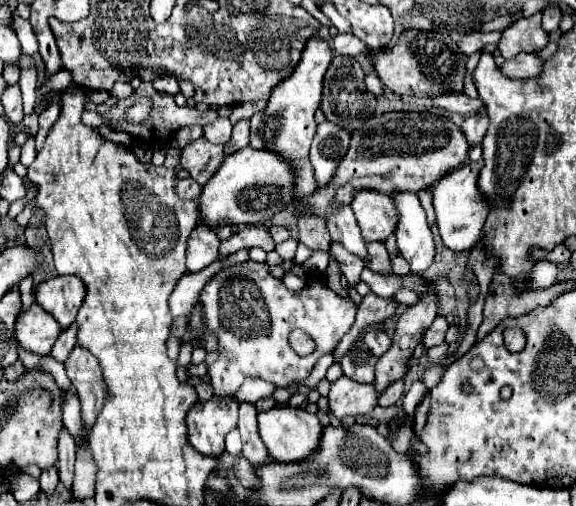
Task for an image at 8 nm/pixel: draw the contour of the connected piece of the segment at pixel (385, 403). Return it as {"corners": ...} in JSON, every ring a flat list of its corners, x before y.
{"corners":[[400,379,400,381,394,381,392,385,388,385,388,389,382,391,378,405,380,405,380,407,390,407,390,405,398,403,398,401,402,399,402,395,404,395,404,383,402,383,402,379]]}

